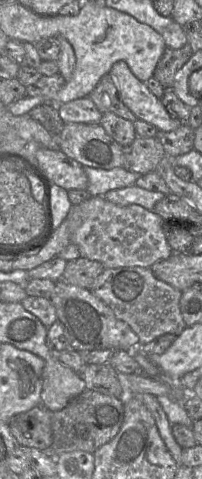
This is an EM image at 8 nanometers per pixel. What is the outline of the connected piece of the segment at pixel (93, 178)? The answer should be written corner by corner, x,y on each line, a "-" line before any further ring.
83,166
83,169
88,178
86,190
91,196
104,196
110,190
134,185
140,176
125,167
107,170

